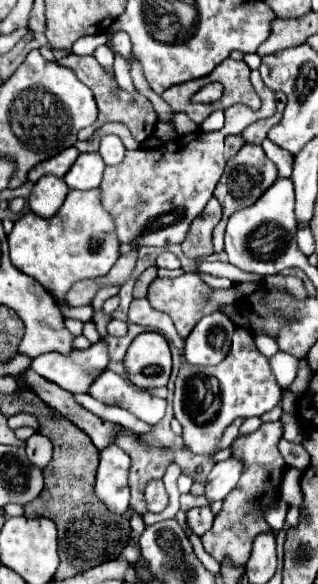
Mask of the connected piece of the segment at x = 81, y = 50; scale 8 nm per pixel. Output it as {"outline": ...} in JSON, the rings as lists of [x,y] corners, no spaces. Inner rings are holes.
{"outline":[[[93,35],[93,37],[85,37],[85,39],[79,39],[75,45],[73,45],[73,53],[77,55],[91,55],[95,51],[95,47],[103,45],[105,43],[105,35]]]}

